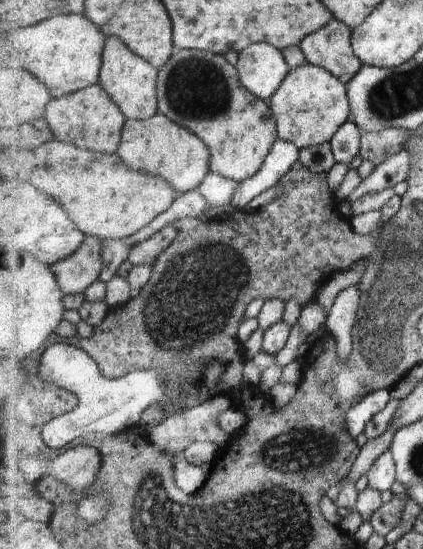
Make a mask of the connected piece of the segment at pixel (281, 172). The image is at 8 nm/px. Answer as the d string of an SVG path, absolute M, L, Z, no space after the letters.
M276 140L263 168L254 177L239 183L232 205L244 210L256 196L278 185L299 160L300 150L293 143Z

